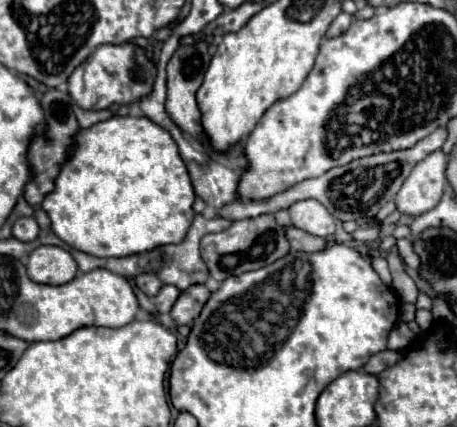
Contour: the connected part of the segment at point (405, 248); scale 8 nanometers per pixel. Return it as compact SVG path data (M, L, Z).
M407 238L396 240L396 246L407 266L417 269L421 265L421 260L413 251L412 244Z

